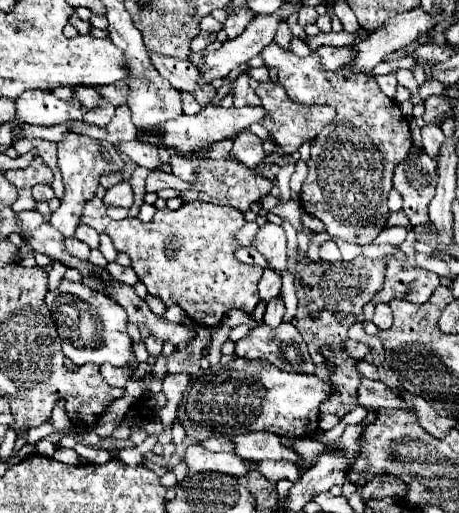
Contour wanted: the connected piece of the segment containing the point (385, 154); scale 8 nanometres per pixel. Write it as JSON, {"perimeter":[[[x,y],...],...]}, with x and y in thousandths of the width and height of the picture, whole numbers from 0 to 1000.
{"perimeter":[[[601,82],[584,86],[566,101],[584,133],[601,133],[606,160],[619,168],[632,195],[667,207],[723,207],[732,214],[732,265],[723,265],[723,288],[680,288],[671,312],[671,347],[658,359],[658,402],[671,417],[697,425],[710,437],[719,460],[745,464],[771,476],[806,476],[824,452],[837,444],[845,425],[841,386],[854,370],[854,331],[867,316],[889,304],[898,288],[898,265],[889,234],[871,218],[867,199],[832,183],[815,148],[763,148],[763,140],[710,140],[693,125],[693,109],[675,105],[671,113],[649,113],[632,97],[619,97]]]}

